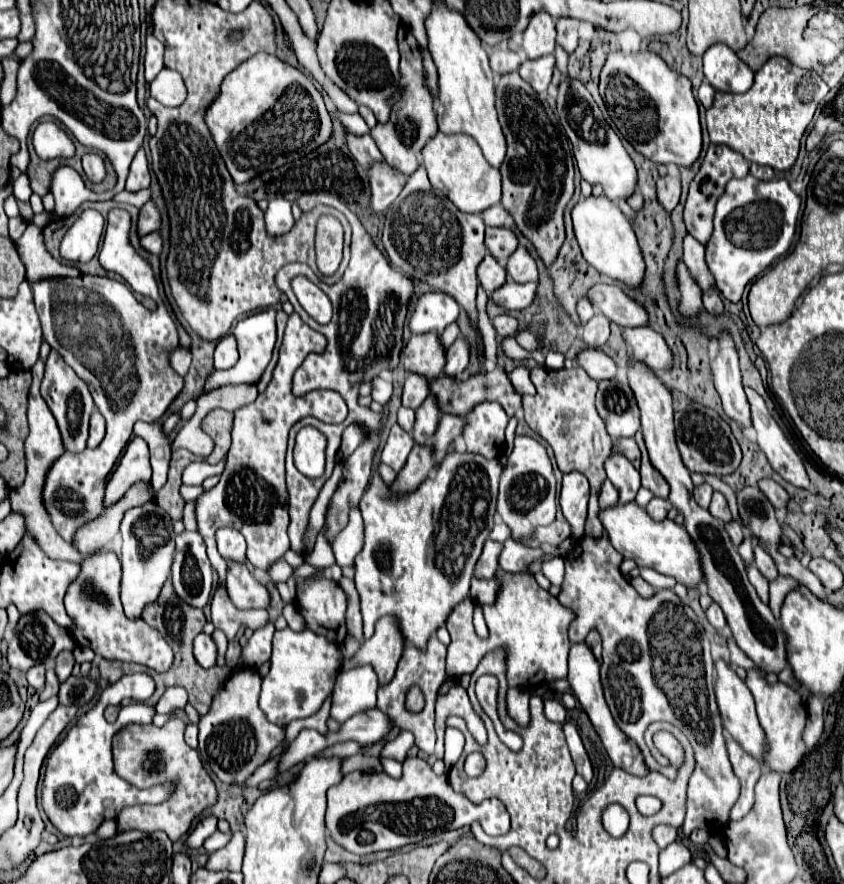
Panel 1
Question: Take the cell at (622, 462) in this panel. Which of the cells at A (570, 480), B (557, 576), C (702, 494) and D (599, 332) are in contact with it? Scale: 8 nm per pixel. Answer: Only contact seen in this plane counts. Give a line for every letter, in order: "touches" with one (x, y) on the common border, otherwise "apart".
A: apart
B: apart
C: apart
D: apart

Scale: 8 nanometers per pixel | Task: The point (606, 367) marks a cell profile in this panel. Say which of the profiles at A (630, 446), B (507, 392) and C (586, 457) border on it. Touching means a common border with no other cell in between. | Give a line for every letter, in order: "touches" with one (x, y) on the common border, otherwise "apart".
A: apart
B: apart
C: touches (585, 372)

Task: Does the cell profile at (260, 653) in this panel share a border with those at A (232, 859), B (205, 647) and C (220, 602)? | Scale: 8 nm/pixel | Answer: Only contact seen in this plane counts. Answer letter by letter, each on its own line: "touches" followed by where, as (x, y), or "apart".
A: apart
B: apart
C: touches (262, 625)

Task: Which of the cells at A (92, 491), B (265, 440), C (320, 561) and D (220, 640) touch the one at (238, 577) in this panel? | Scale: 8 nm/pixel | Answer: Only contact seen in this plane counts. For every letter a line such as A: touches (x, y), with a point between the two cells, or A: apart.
A: apart
B: touches (225, 573)
C: apart
D: apart

